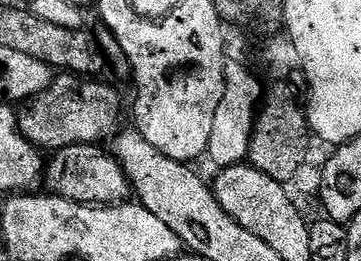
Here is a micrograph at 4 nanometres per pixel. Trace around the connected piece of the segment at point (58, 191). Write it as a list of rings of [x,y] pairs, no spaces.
[[[95,144],[67,146],[48,157],[47,167],[43,173],[43,184],[52,195],[62,196],[76,204],[92,204],[94,206],[116,206],[130,199],[129,179],[119,166],[112,151]]]

